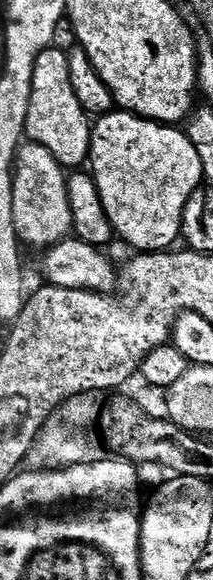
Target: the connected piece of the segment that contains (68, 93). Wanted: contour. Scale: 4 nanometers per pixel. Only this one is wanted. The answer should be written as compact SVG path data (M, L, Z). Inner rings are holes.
M57 48L46 50L36 60L25 133L29 141L41 144L42 149L53 155L63 168L82 168L90 156L92 122L73 91L70 61L68 55Z

